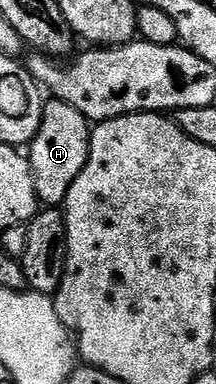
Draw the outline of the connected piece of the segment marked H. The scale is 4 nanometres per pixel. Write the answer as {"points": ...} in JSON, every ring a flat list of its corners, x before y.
{"points":[[49,100,41,112,41,127,27,147,27,157,35,180,37,201,42,207,57,208,62,205,79,172,87,164,91,123,71,104]]}

